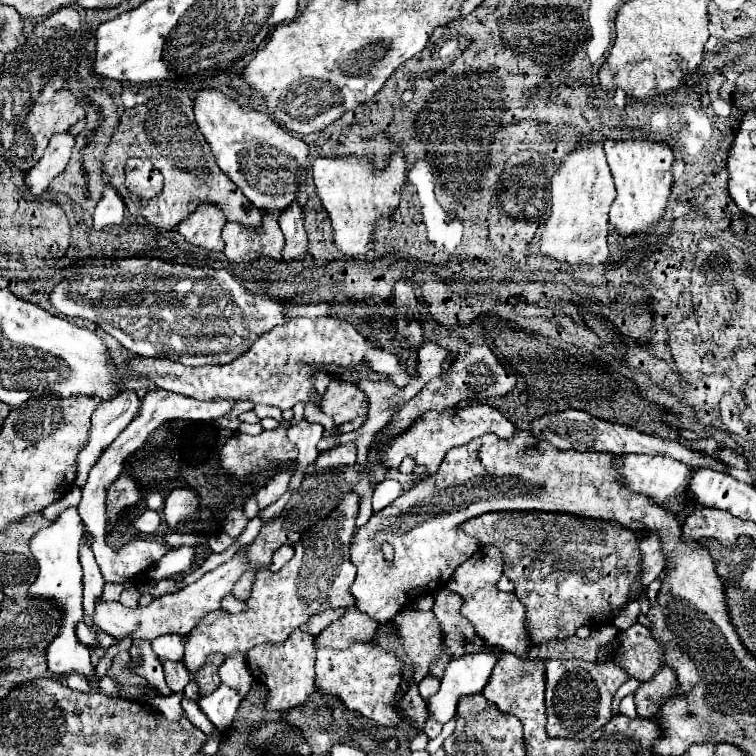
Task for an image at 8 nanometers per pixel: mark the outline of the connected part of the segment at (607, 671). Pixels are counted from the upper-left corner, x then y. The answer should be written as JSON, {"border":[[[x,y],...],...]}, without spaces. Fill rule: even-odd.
{"border":[[[546,659],[546,731],[550,737],[588,737],[612,719],[612,697],[628,679],[626,673],[612,661],[588,663],[582,659],[550,661]],[[550,681],[556,681],[554,687]]]}

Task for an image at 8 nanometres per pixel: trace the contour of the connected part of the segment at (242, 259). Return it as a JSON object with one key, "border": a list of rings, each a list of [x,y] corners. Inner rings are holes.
{"border":[[[262,211],[264,231],[248,231],[238,223],[226,223],[222,229],[222,239],[226,243],[224,257],[232,263],[252,263],[260,257],[270,257],[282,261],[284,235],[278,227],[274,213]]]}

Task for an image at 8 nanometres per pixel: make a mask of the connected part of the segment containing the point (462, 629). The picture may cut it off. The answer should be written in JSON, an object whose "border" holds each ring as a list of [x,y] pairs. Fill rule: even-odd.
{"border":[[[440,589],[440,593],[436,593],[436,601],[434,601],[432,611],[442,625],[444,657],[440,657],[438,661],[434,661],[430,665],[430,673],[434,677],[442,677],[444,667],[454,657],[462,657],[462,655],[468,655],[468,653],[478,653],[478,651],[484,651],[488,647],[476,635],[474,627],[460,615],[460,605],[462,605],[462,599],[456,593],[452,593],[448,589]]]}

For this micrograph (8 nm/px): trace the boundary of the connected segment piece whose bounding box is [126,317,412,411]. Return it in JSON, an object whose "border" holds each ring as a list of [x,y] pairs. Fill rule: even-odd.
{"border":[[[298,317],[284,325],[260,335],[252,349],[230,361],[228,365],[204,365],[186,367],[170,359],[146,359],[136,357],[128,361],[126,371],[134,377],[144,377],[154,381],[160,389],[184,393],[188,397],[210,401],[210,399],[232,399],[232,401],[252,401],[278,407],[280,411],[292,409],[296,403],[318,405],[320,395],[312,385],[312,377],[324,371],[324,365],[338,365],[344,369],[356,369],[368,365],[370,371],[386,375],[396,387],[404,389],[410,383],[408,371],[400,365],[400,357],[376,343],[368,341],[350,323],[336,317]]]}

